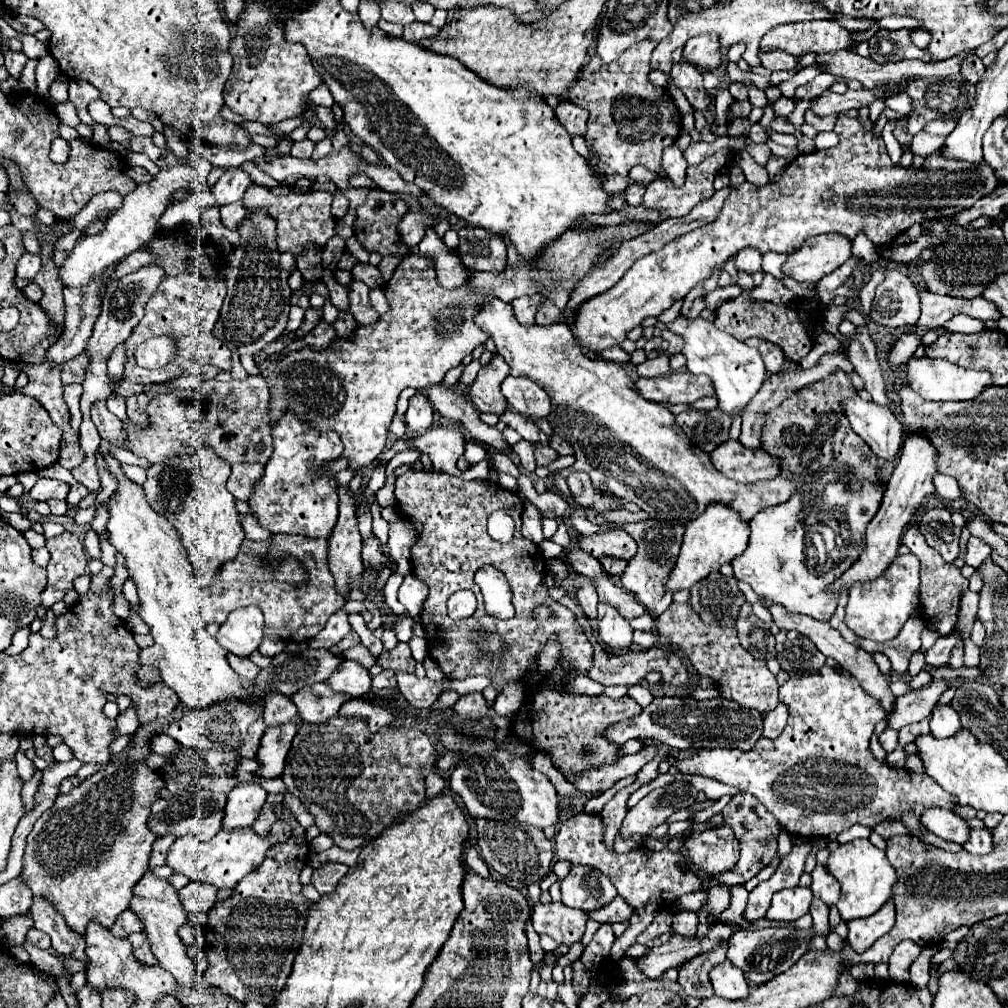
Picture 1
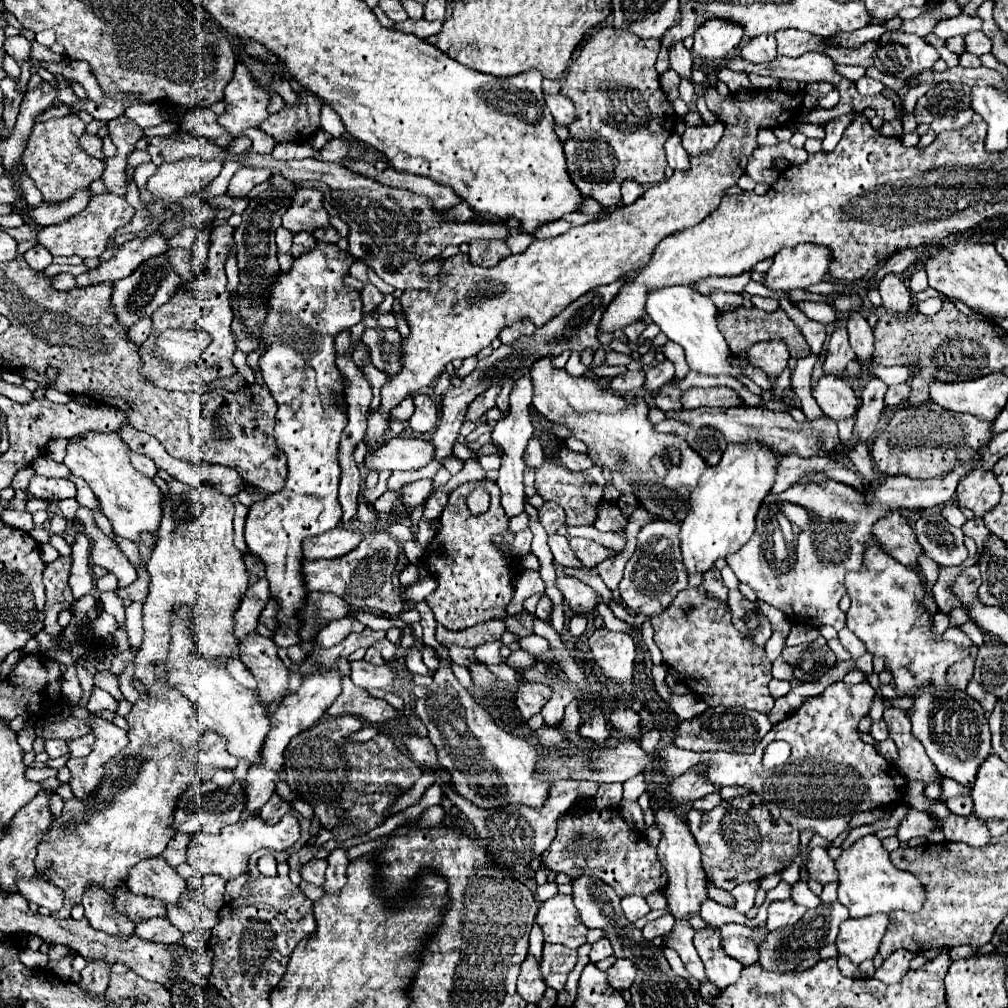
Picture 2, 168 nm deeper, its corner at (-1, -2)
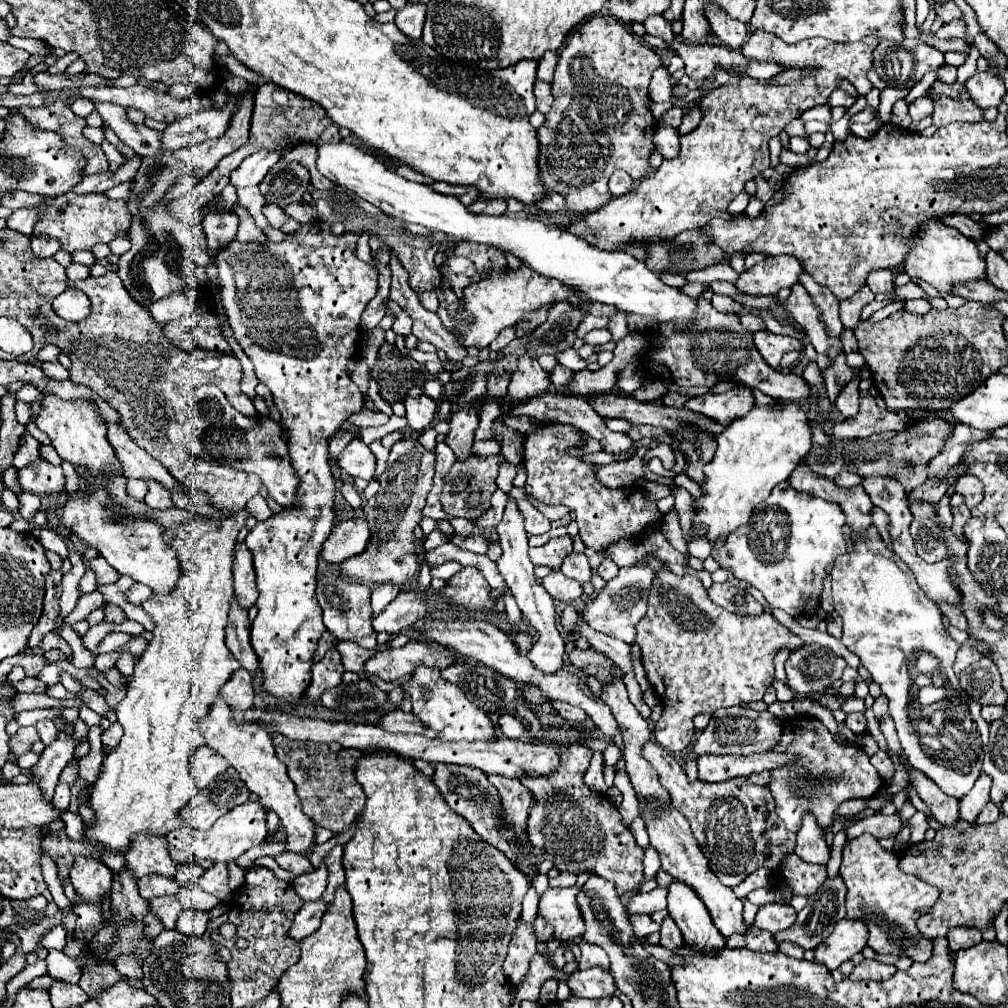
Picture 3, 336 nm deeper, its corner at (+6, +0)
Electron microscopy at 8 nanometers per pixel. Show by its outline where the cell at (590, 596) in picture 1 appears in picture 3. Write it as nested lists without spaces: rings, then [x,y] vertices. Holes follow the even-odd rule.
[[[553,570],[549,576],[545,576],[543,588],[551,594],[551,598],[565,602],[565,604],[579,600],[579,596],[583,594],[583,586],[579,582],[567,578],[561,570]]]

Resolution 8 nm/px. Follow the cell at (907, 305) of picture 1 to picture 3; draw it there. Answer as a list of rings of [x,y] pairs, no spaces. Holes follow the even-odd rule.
[[[873,270],[869,276],[867,276],[867,286],[871,288],[871,292],[881,292],[885,296],[891,296],[893,294],[893,274],[891,270]]]

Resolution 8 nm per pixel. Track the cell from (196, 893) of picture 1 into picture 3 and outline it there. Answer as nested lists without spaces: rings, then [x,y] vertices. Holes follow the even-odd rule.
[[[215,864],[209,870],[205,870],[199,880],[199,886],[205,892],[217,896],[221,902],[225,902],[231,896],[227,886],[227,864]]]

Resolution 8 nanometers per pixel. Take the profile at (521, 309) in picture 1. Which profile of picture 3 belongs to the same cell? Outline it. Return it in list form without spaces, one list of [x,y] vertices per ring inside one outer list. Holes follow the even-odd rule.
[[[503,328],[503,330],[499,332],[499,336],[489,344],[489,348],[491,348],[491,350],[499,350],[499,348],[507,346],[513,338],[515,338],[515,328]]]

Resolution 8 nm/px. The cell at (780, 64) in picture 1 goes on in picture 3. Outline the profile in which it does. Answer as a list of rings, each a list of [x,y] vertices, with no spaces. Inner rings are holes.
[[[705,6],[705,12],[709,16],[709,22],[711,22],[711,28],[715,32],[715,36],[725,42],[729,48],[733,50],[739,50],[745,42],[745,36],[741,38],[739,32],[741,30],[747,30],[743,26],[743,22],[735,22],[733,18],[729,18],[727,14],[723,14],[723,10],[719,10],[717,6]]]

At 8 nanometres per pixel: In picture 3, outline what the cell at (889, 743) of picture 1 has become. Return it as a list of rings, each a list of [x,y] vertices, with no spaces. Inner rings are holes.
[[[847,714],[845,724],[847,724],[849,730],[853,730],[859,736],[863,736],[867,732],[867,720],[865,720],[863,714]]]

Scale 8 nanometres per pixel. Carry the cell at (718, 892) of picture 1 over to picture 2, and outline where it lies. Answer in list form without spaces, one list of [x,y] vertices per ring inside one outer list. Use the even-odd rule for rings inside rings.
[[[746,882],[746,884],[740,884],[732,890],[732,896],[736,900],[736,910],[746,914],[752,906],[754,906],[754,896],[756,896],[756,890],[760,888],[760,882]]]

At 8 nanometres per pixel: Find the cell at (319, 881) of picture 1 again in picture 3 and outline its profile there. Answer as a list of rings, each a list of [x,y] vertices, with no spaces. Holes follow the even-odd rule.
[[[283,852],[281,856],[275,858],[277,864],[289,872],[293,872],[295,876],[301,876],[301,874],[307,874],[307,872],[313,872],[315,866],[311,864],[309,856],[305,854],[293,854],[293,852]]]

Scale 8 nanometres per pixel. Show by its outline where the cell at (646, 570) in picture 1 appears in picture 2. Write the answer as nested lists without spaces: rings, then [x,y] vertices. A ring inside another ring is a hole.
[[[658,520],[658,522],[650,522],[646,524],[640,534],[638,534],[638,546],[636,552],[632,554],[632,558],[628,560],[626,568],[624,568],[624,578],[620,580],[620,600],[624,602],[624,606],[632,612],[632,614],[644,614],[646,618],[660,614],[666,606],[670,606],[670,602],[676,598],[676,594],[680,590],[684,590],[688,586],[688,572],[682,564],[682,554],[680,554],[680,542],[678,542],[678,526],[666,520]]]

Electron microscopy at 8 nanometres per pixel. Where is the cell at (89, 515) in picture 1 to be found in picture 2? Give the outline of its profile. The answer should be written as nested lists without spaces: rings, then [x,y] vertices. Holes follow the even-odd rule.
[[[78,534],[76,544],[72,546],[72,570],[70,570],[70,578],[68,578],[74,602],[80,600],[82,596],[90,594],[90,590],[94,586],[92,566],[88,560],[88,548],[90,548],[90,540],[84,534]]]

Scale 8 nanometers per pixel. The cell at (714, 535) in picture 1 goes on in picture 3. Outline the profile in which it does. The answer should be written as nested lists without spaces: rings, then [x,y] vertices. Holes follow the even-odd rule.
[[[787,404],[785,410],[773,410],[771,406],[753,408],[747,416],[733,420],[717,438],[717,452],[713,460],[703,468],[705,480],[701,482],[703,496],[693,498],[693,520],[687,540],[689,556],[705,560],[717,540],[727,538],[741,526],[745,526],[753,514],[757,502],[763,502],[777,482],[783,482],[787,474],[801,462],[803,454],[811,450],[811,426],[807,414]]]

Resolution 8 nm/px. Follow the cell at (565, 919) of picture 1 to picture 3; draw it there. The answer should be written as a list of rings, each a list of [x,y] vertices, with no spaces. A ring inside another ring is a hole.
[[[549,888],[539,900],[539,916],[553,926],[555,940],[565,942],[583,936],[585,924],[579,914],[575,896],[579,888]]]

